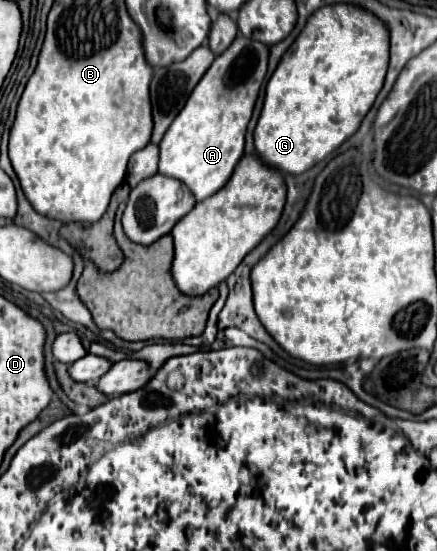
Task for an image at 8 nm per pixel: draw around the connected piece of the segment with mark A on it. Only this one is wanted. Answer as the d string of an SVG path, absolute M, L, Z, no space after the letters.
M237 36L235 42L215 58L207 74L191 92L181 114L169 126L159 144L159 174L183 182L195 202L201 202L221 190L243 156L245 130L267 72L269 48Z

